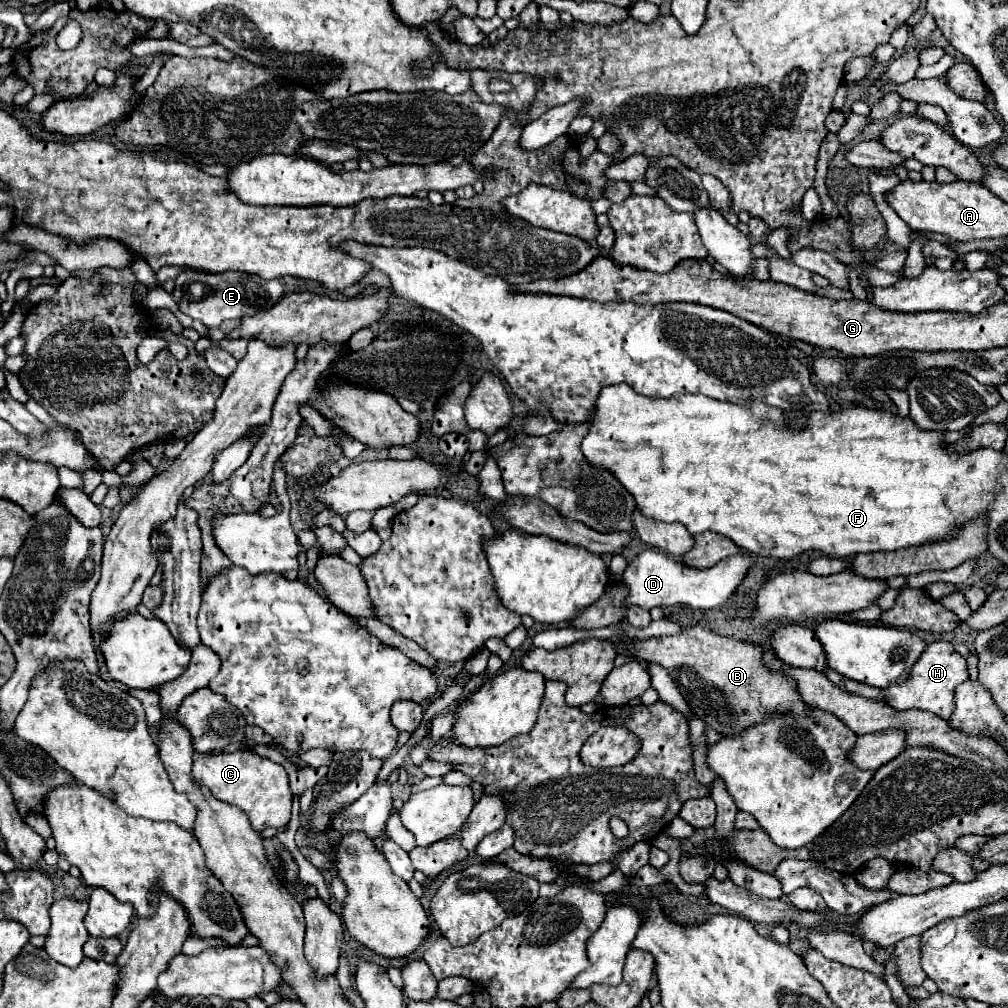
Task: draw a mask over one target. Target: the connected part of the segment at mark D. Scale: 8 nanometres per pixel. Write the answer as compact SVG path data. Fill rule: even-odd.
M644 549L640 557L630 561L622 577L622 581L630 589L626 605L640 605L644 609L652 609L654 605L656 607L686 605L694 609L716 609L722 603L726 603L728 597L736 591L736 587L742 583L748 569L752 567L752 563L754 563L752 555L736 553L724 561L718 561L714 567L694 569L678 559L668 557L658 549Z

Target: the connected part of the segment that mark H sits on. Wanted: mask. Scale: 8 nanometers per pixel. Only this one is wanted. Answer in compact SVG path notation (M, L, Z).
M936 641L926 647L926 651L920 655L920 661L916 661L906 681L890 685L890 689L884 689L884 701L888 701L888 705L898 711L922 709L936 713L942 719L950 719L950 715L954 713L954 689L966 679L968 669L964 657L958 655L948 641Z

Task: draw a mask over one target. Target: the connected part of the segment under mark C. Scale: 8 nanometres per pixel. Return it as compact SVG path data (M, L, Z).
M254 751L202 755L194 761L192 775L200 785L206 785L218 801L240 807L256 831L266 827L282 829L290 821L292 791L288 787L288 773L280 763L274 763L268 757L262 757Z

